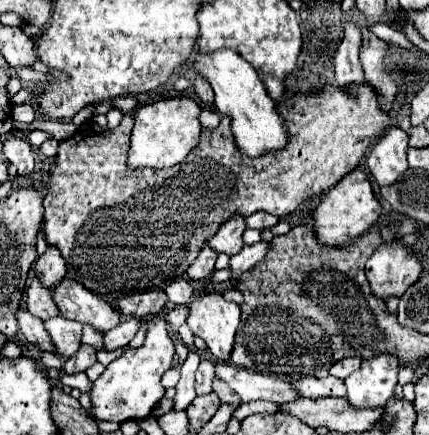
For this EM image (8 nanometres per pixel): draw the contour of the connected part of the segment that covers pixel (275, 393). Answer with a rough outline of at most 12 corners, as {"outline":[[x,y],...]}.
{"outline":[[225,362],[215,378],[241,402],[289,402],[299,396],[277,374],[247,372]]}

